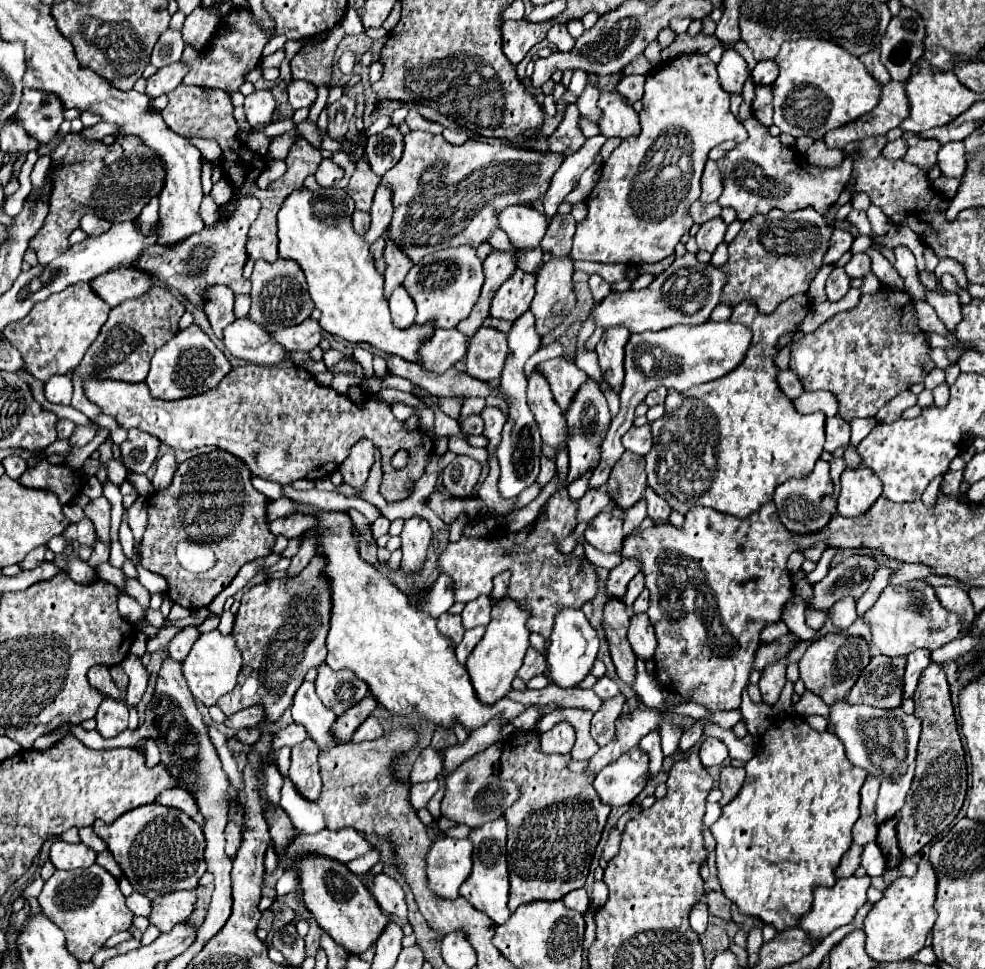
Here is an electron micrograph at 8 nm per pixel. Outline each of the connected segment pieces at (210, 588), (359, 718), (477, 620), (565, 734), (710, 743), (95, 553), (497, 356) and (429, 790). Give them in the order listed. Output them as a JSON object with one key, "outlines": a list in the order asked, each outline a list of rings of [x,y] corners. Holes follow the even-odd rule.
{"outlines":[[[[210,450],[204,454],[196,454],[178,466],[178,470],[166,490],[154,492],[146,502],[148,524],[146,524],[142,542],[140,542],[142,566],[168,580],[168,596],[172,602],[176,602],[188,610],[208,606],[234,580],[234,576],[246,562],[256,560],[260,556],[268,556],[272,552],[276,536],[270,532],[268,522],[266,522],[268,520],[268,504],[270,504],[268,498],[252,486],[252,472],[248,470],[248,466],[244,462],[240,462],[240,458],[228,454],[226,450]],[[180,540],[198,542],[198,544],[212,548],[216,554],[216,566],[212,566],[210,570],[206,570],[202,574],[192,574],[192,572],[184,570],[178,564],[176,552],[174,552],[176,544]]],[[[368,692],[366,698],[362,698],[356,706],[352,706],[348,712],[336,718],[336,734],[340,734],[340,742],[350,742],[352,732],[374,712],[378,706],[376,698]]],[[[480,596],[472,602],[466,602],[464,610],[462,610],[462,624],[466,628],[474,628],[474,626],[486,626],[490,622],[490,596]]],[[[568,722],[556,724],[552,730],[540,734],[540,746],[546,754],[568,754],[574,746],[576,732]]],[[[704,738],[700,744],[700,760],[704,766],[720,766],[728,758],[728,748],[718,738]]],[[[97,538],[96,546],[94,546],[94,550],[92,550],[92,556],[90,556],[90,560],[88,560],[88,566],[96,570],[100,564],[108,562],[108,554],[110,554],[108,546],[104,546],[100,538]]],[[[482,326],[476,332],[476,336],[470,340],[470,346],[464,358],[468,376],[484,382],[500,378],[506,352],[508,348],[506,348],[504,334],[494,328]]],[[[432,780],[432,782],[424,782],[424,784],[414,784],[412,786],[412,806],[416,808],[416,810],[420,810],[420,808],[426,808],[426,804],[428,804],[428,800],[436,794],[436,790],[438,790],[438,780]]]]}

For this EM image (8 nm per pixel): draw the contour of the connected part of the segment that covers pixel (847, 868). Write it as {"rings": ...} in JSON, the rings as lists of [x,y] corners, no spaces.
{"rings":[[[852,844],[848,848],[848,852],[842,856],[840,866],[834,870],[836,878],[848,878],[854,874],[854,870],[860,866],[860,850],[862,850],[862,846],[856,846],[856,844]]]}

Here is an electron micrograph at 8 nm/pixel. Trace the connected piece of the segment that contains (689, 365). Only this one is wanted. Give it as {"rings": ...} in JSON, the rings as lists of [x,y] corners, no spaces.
{"rings":[[[706,322],[700,326],[672,326],[660,332],[632,334],[626,344],[624,358],[625,377],[619,394],[620,411],[612,420],[608,434],[602,442],[602,462],[590,476],[588,488],[600,488],[608,482],[610,470],[616,460],[624,454],[620,438],[634,424],[634,408],[644,402],[646,394],[658,386],[686,390],[688,386],[716,380],[728,374],[736,364],[742,362],[750,346],[750,330],[732,322]]]}

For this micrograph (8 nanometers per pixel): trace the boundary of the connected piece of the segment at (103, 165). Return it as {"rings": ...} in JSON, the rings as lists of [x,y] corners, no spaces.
{"rings":[[[70,132],[64,140],[54,138],[48,148],[50,154],[54,156],[54,168],[60,168],[60,172],[54,178],[52,206],[44,220],[44,226],[38,230],[38,236],[30,240],[30,248],[36,252],[38,262],[44,266],[50,264],[54,258],[58,258],[70,246],[68,236],[72,234],[72,230],[78,228],[80,218],[84,214],[92,212],[98,218],[104,218],[108,222],[124,222],[124,220],[138,218],[144,204],[152,196],[156,196],[160,192],[160,186],[164,184],[164,168],[160,166],[160,158],[156,158],[156,154],[152,154],[152,150],[148,150],[144,142],[140,142],[140,138],[136,136],[118,136],[118,140],[112,146],[106,146],[96,140],[82,140],[78,134]]]}

